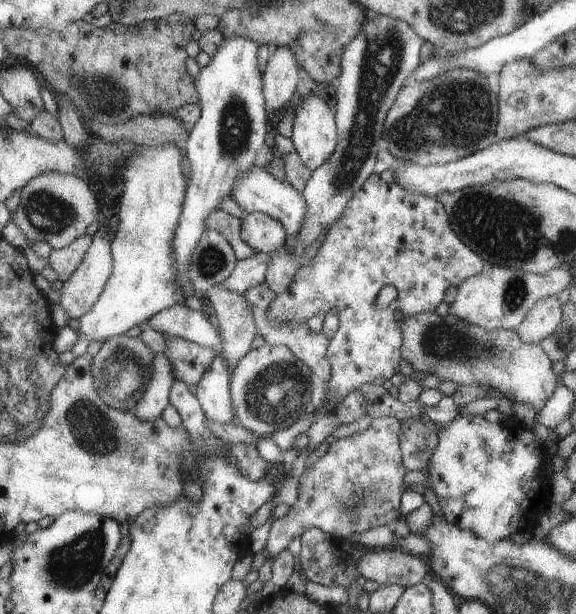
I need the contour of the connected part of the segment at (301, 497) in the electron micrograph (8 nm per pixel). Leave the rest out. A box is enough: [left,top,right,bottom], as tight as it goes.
[266,416,405,557]

